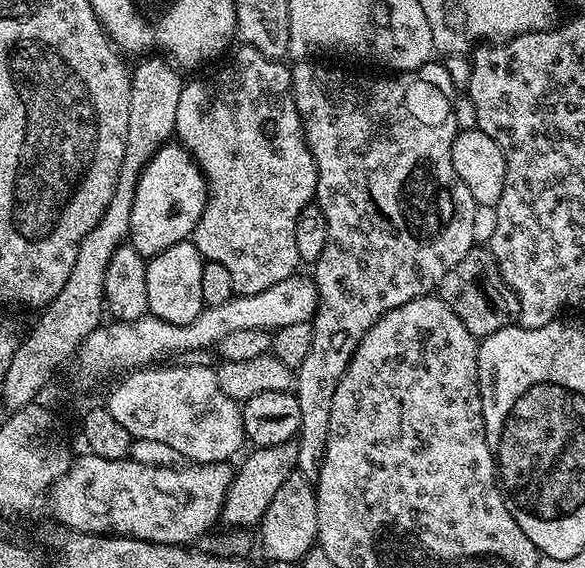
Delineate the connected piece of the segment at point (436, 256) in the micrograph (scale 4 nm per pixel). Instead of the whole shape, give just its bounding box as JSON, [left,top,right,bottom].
[290,59,476,483]

